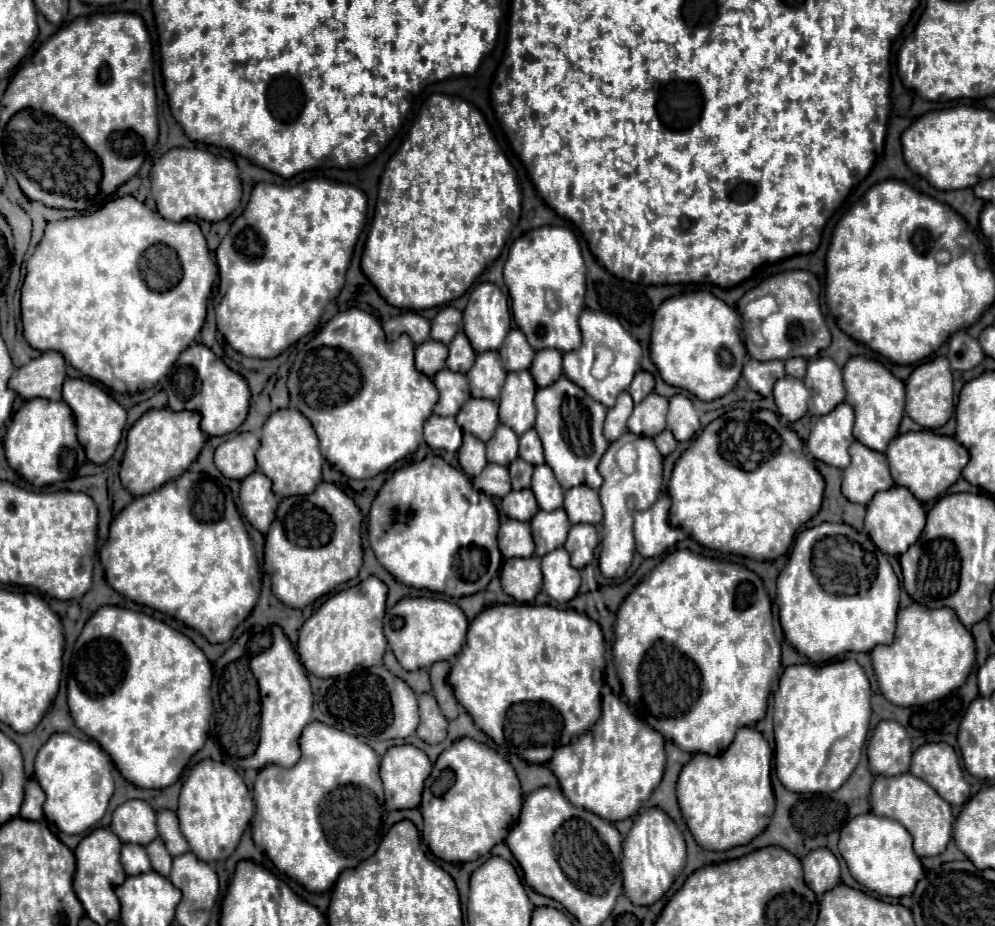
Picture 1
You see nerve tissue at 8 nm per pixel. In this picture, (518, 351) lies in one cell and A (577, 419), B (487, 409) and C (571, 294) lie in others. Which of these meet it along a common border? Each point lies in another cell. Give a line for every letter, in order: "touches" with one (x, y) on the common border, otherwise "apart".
A: apart
B: apart
C: touches (525, 337)

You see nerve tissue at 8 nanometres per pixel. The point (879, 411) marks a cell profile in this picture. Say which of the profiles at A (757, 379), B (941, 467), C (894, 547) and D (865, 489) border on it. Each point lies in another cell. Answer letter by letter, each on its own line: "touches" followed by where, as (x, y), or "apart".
A: apart
B: touches (890, 441)
C: apart
D: touches (869, 447)

